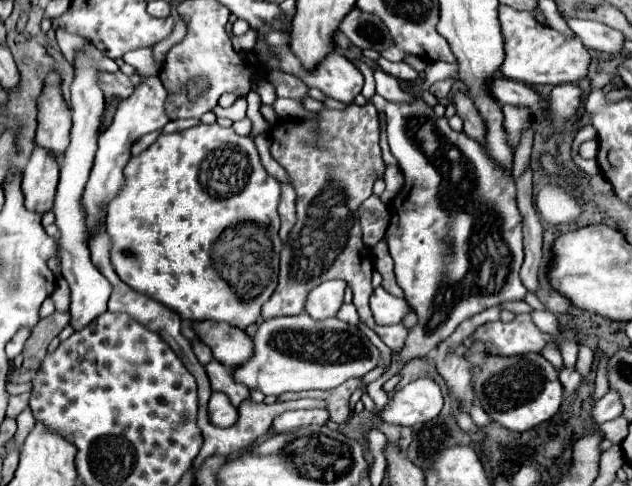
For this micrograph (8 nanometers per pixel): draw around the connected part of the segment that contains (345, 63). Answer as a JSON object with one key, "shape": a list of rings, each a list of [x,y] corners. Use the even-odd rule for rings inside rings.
{"shape":[[[281,48],[273,56],[279,58],[281,70],[295,74],[297,78],[305,80],[309,88],[319,88],[325,96],[339,102],[351,104],[363,88],[363,74],[359,68],[337,52],[329,54],[313,72],[305,72],[289,48]]]}

